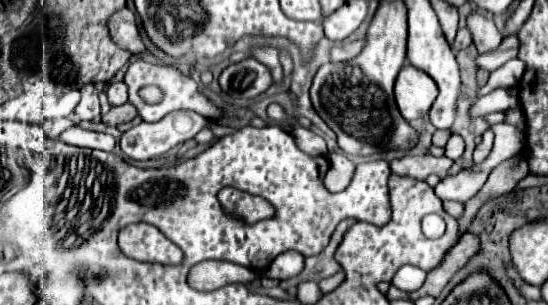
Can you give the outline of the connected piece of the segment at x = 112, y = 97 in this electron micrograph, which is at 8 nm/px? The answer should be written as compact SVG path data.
M112 82L106 94L108 94L108 100L112 106L120 106L120 104L128 102L128 88L122 82Z

